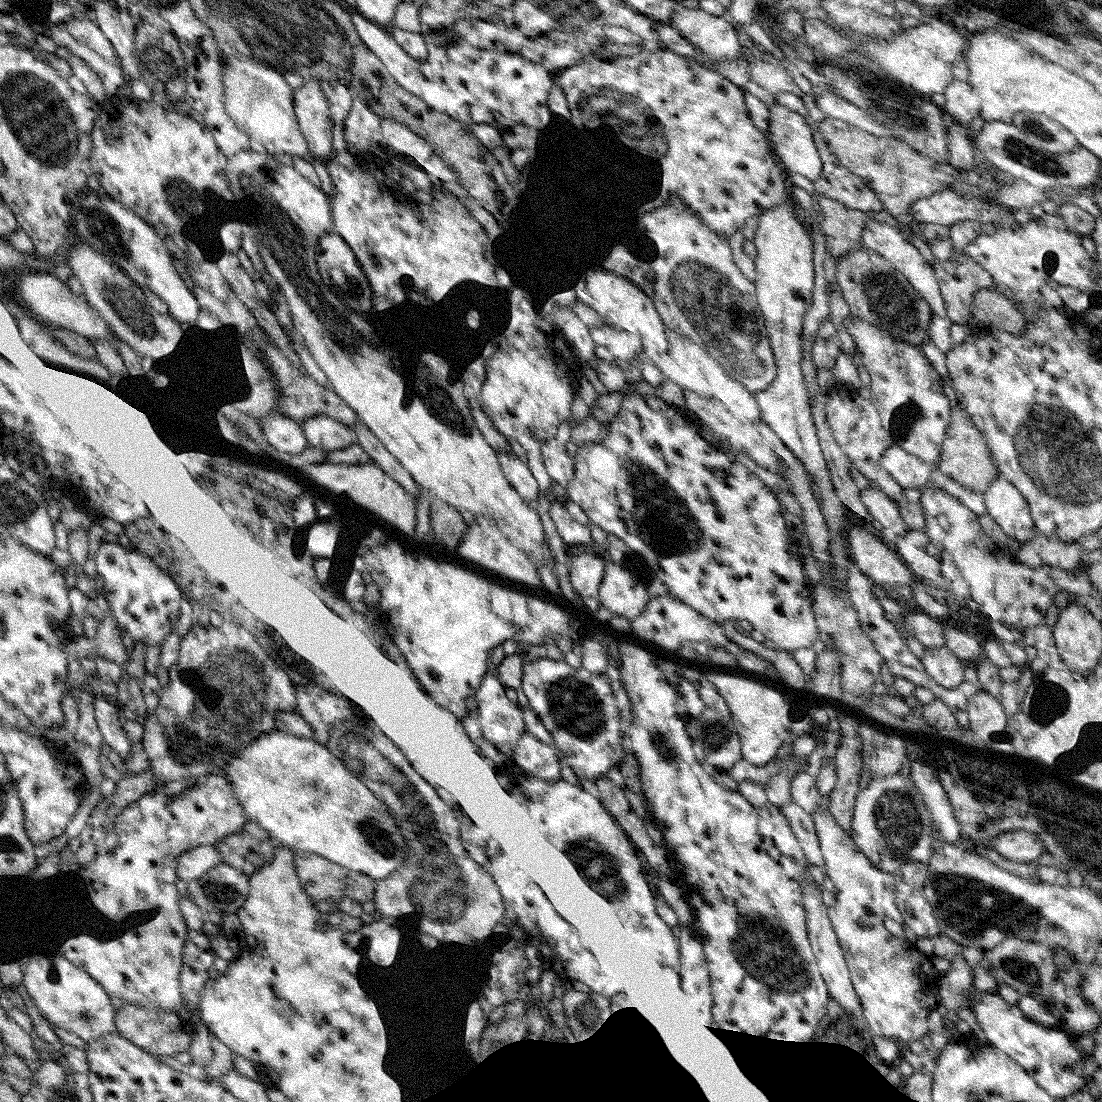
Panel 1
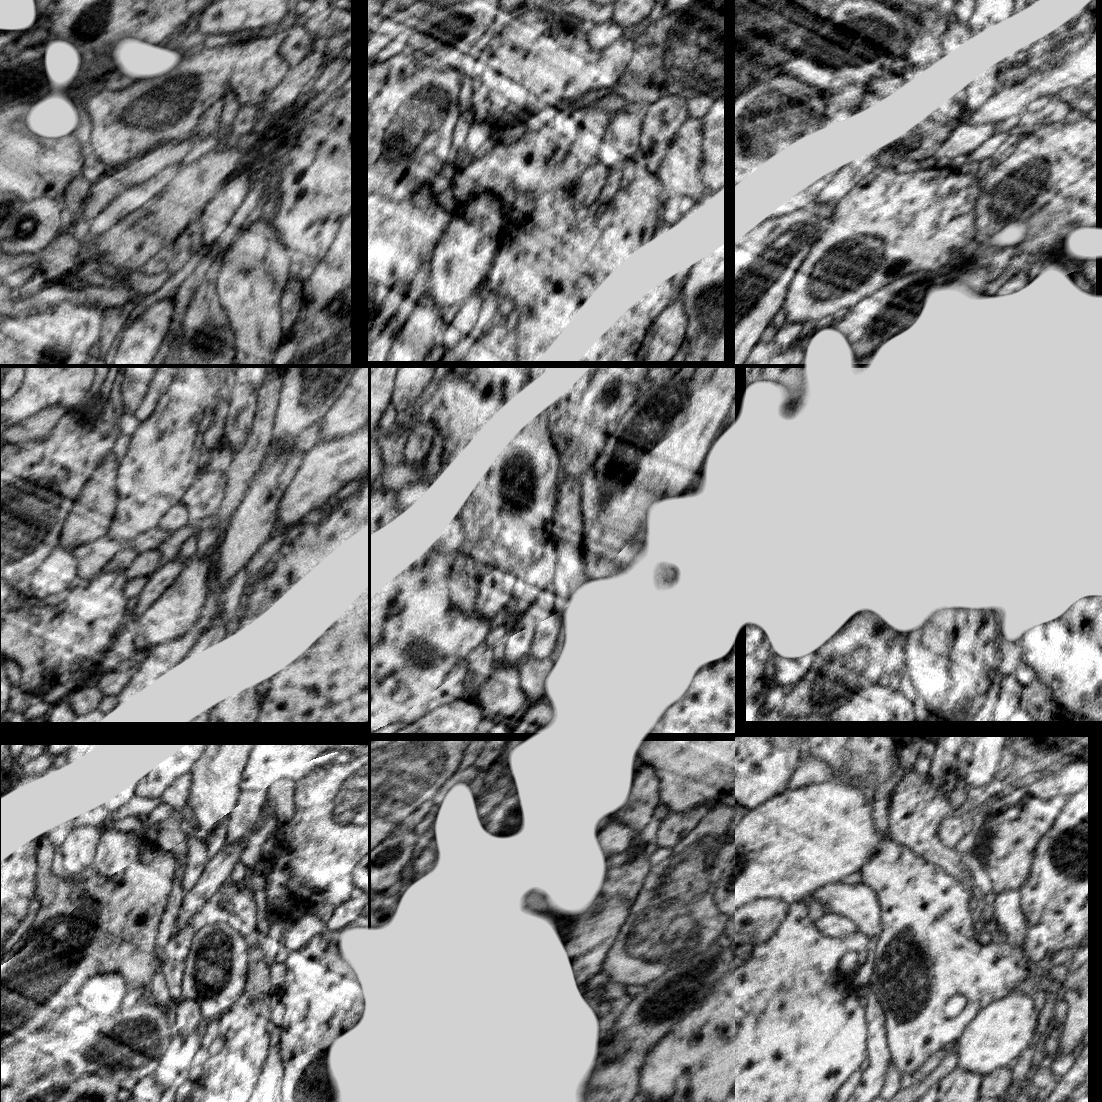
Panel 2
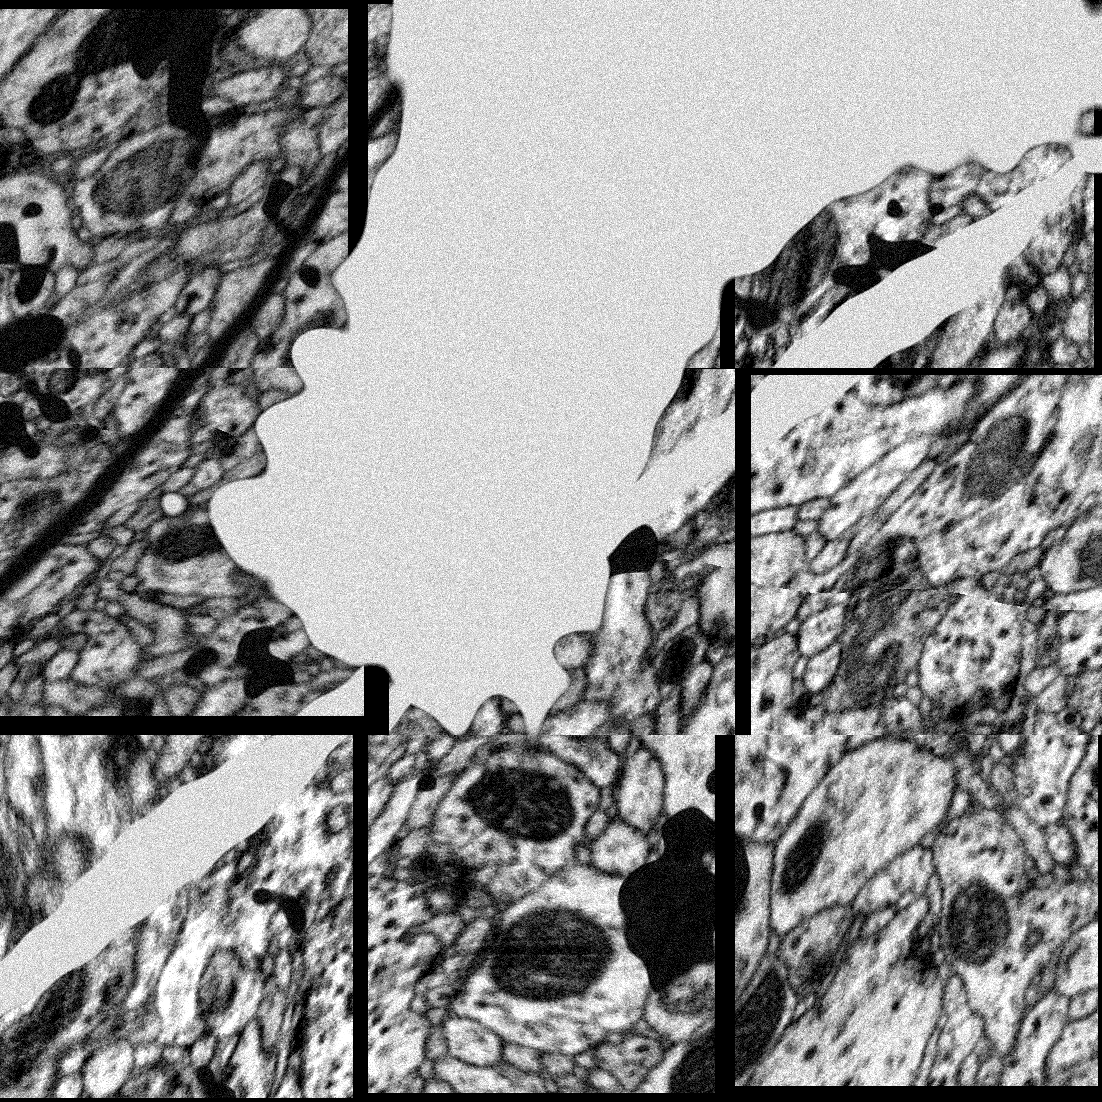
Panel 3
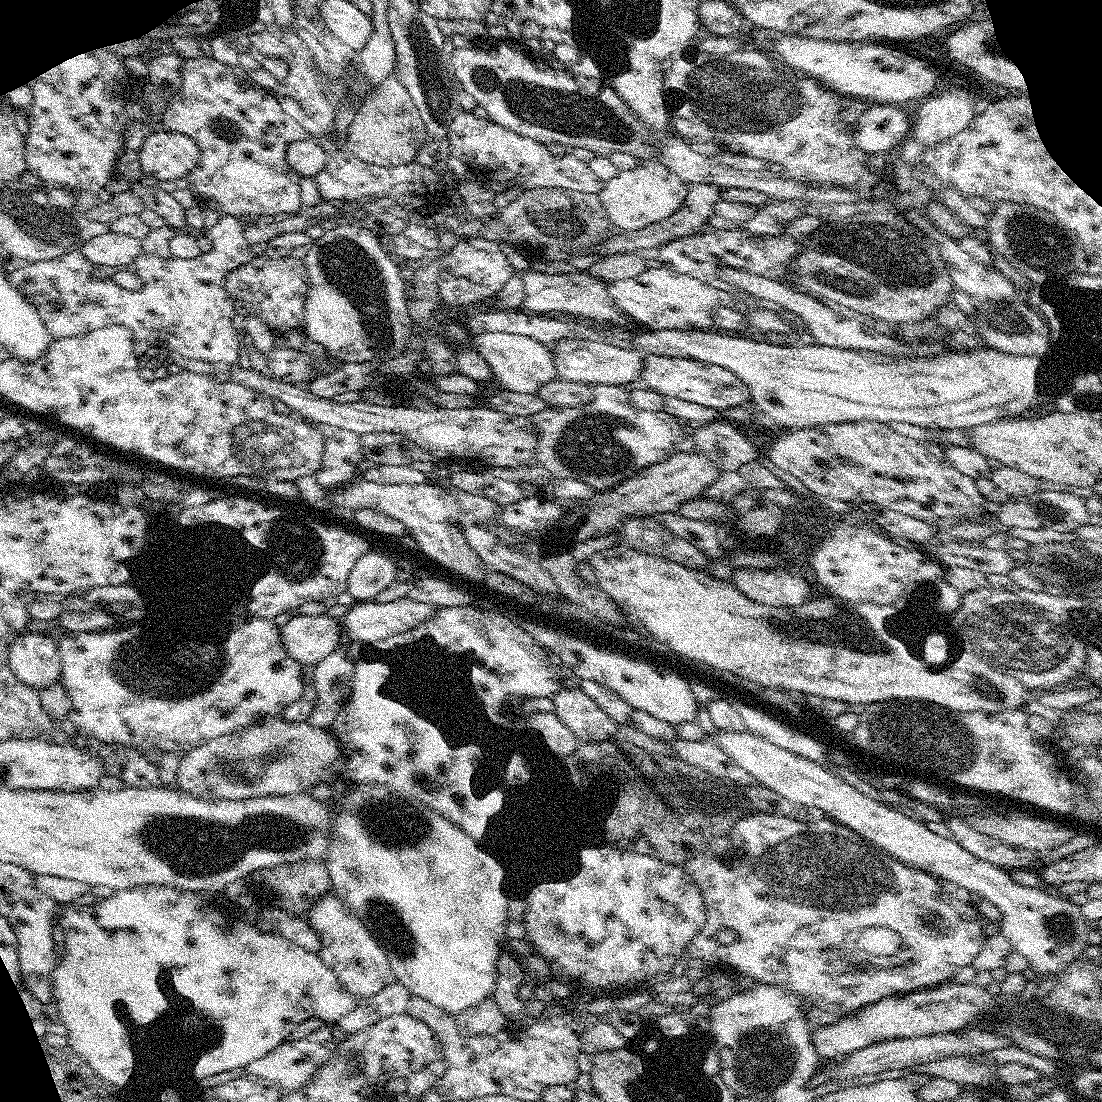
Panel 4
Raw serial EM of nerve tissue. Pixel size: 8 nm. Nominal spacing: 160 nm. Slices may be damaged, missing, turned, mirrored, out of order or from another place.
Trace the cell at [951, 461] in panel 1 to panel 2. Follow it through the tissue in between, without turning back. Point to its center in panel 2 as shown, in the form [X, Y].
[92, 519]

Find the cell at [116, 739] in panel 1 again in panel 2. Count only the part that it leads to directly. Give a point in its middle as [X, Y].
[986, 754]

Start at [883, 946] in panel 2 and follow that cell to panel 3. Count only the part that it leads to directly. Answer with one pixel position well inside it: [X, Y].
[989, 906]

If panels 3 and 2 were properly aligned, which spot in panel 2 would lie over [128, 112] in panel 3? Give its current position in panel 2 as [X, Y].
[161, 32]

